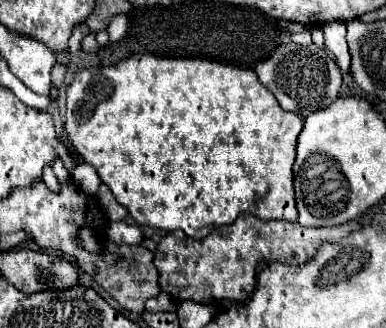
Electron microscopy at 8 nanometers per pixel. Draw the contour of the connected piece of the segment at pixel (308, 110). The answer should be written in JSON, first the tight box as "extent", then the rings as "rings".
{"extent":[256,44,342,118],"rings":[[[282,44],[268,60],[256,66],[256,74],[258,80],[276,96],[284,110],[290,110],[302,118],[330,106],[338,98],[338,90],[342,84],[338,64],[326,54],[324,48],[318,48],[316,44]]]}

